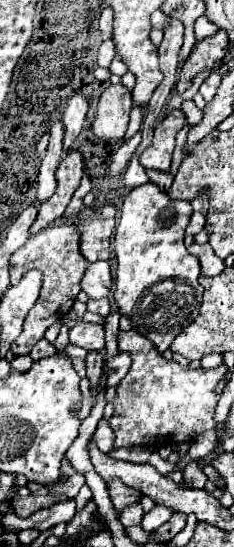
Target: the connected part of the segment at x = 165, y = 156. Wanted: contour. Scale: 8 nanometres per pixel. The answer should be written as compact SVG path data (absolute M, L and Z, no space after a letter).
M171 110L157 126L153 142L145 148L145 152L139 156L143 168L153 168L167 172L171 166L171 154L175 150L175 136L185 126L185 116L181 110Z

